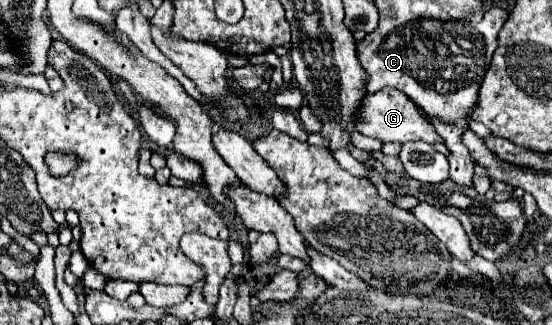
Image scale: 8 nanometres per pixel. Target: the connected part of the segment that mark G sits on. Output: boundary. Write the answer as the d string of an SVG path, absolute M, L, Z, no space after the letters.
M384 87L378 93L368 93L362 101L362 109L358 113L358 129L362 135L366 137L374 137L382 143L410 143L410 141L424 141L424 143L440 143L440 135L436 135L436 129L432 127L432 123L428 123L428 117L422 113L422 109L412 103L412 99L408 99L404 93L392 89L392 87Z

